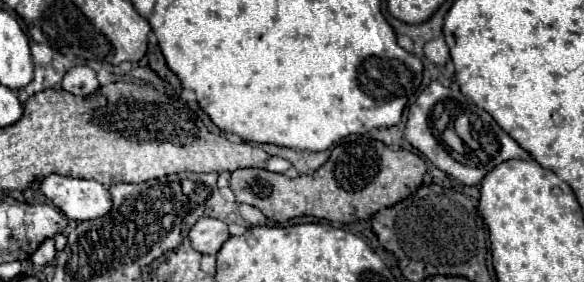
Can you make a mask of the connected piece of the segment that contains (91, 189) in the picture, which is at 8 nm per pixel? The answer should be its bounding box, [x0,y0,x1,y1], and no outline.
[34,175,112,221]

